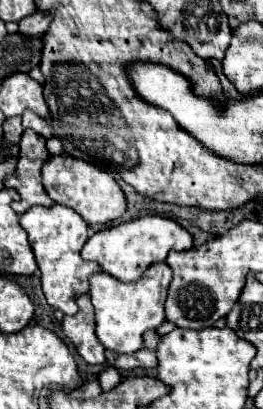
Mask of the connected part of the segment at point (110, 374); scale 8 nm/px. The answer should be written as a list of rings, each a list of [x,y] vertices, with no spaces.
[[[106,367],[98,376],[98,381],[103,392],[115,388],[121,382],[121,379],[121,374],[114,367]]]

